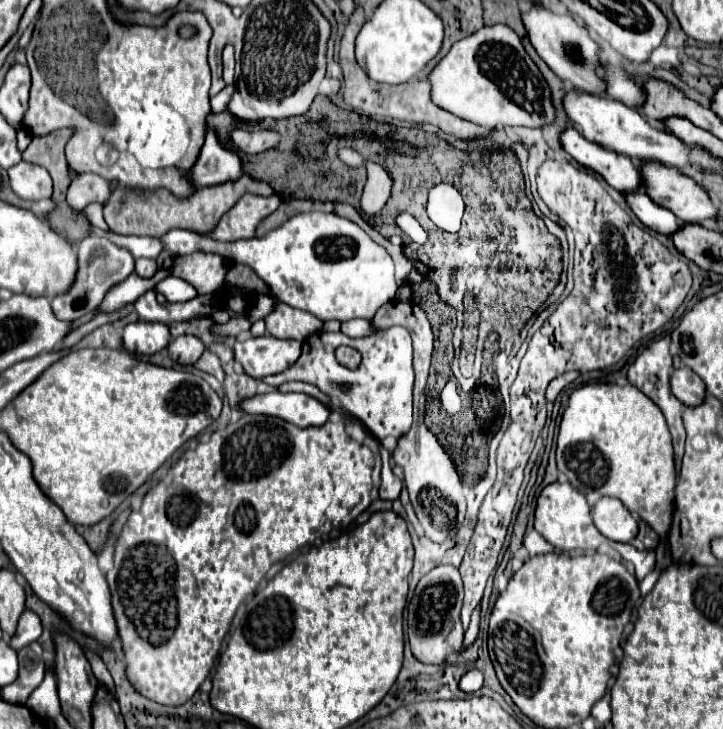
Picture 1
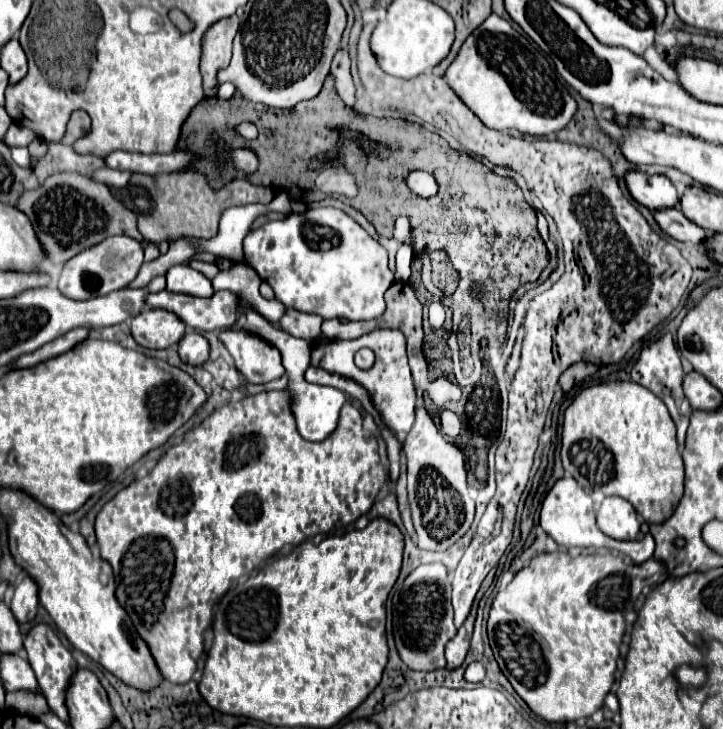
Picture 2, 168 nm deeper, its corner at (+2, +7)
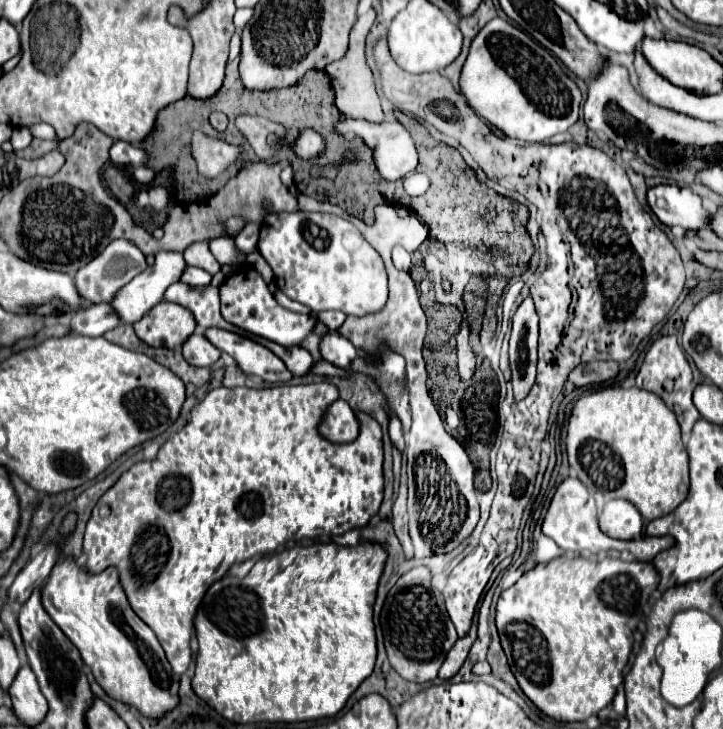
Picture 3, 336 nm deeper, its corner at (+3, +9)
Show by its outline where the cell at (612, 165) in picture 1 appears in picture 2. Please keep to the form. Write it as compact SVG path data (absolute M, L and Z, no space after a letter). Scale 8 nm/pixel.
M628 170L624 174L624 182L626 182L630 196L638 204L642 204L650 210L662 210L662 208L676 206L680 200L672 182L660 174L646 176L640 170Z

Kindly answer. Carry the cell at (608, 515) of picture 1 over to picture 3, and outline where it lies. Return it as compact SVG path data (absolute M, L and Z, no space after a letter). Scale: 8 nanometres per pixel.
M609 500L599 516L599 526L603 534L617 540L633 540L641 536L643 518L639 510L627 500Z

